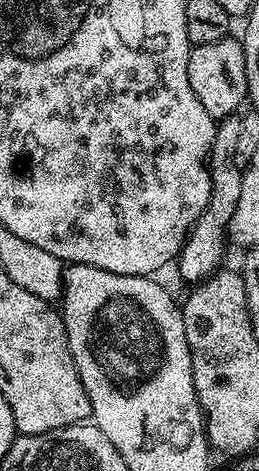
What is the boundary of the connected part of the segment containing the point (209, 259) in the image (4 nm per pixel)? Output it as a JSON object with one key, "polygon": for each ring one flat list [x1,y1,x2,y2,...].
{"polygon":[[237,114,226,116,225,119,217,120,214,129,214,140,210,150,208,160,208,170,212,189,210,190,210,200,200,213,200,217,194,223,194,228,190,231,186,243,178,253,176,268,178,275,182,279,187,279,190,285,197,285,208,276,214,274,223,266,222,254,228,248,227,231,232,215,236,211,237,201,240,196,240,187,243,172,236,167,236,145,240,134,240,118]]}

